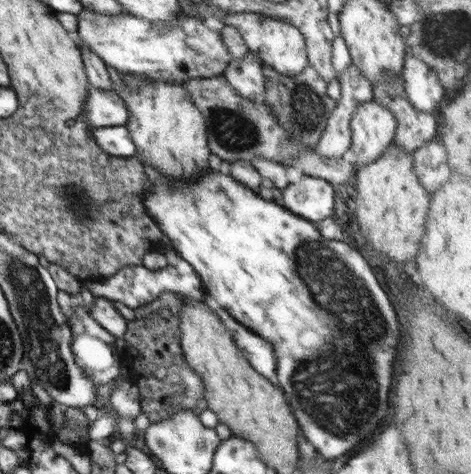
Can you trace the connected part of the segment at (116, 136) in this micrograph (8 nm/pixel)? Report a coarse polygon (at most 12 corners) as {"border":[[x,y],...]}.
{"border":[[94,127],[97,144],[111,156],[137,155],[128,128]]}

